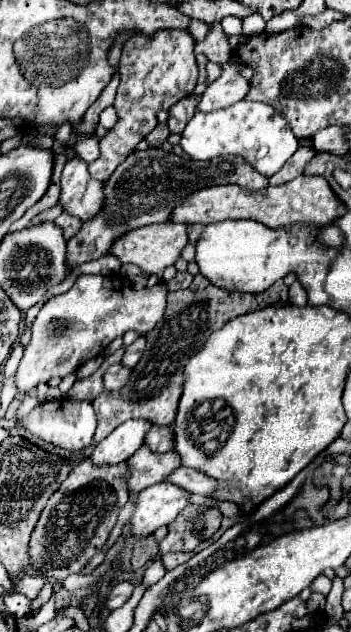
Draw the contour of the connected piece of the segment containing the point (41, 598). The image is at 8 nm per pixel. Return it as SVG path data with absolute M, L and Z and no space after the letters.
M53 579L47 580L42 591L38 594L36 599L31 600L31 606L33 610L40 608L42 605L48 602L48 598L51 598L53 588L56 582Z

